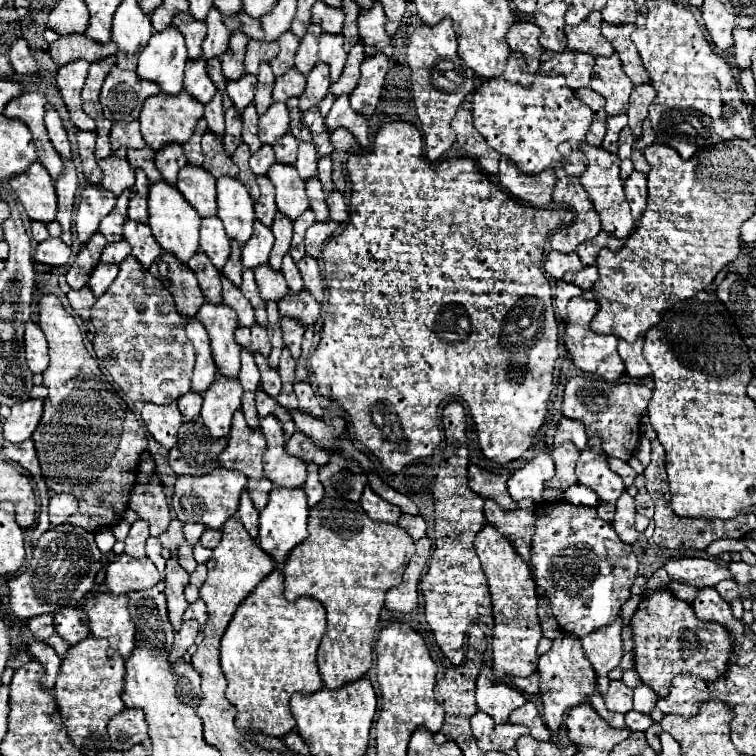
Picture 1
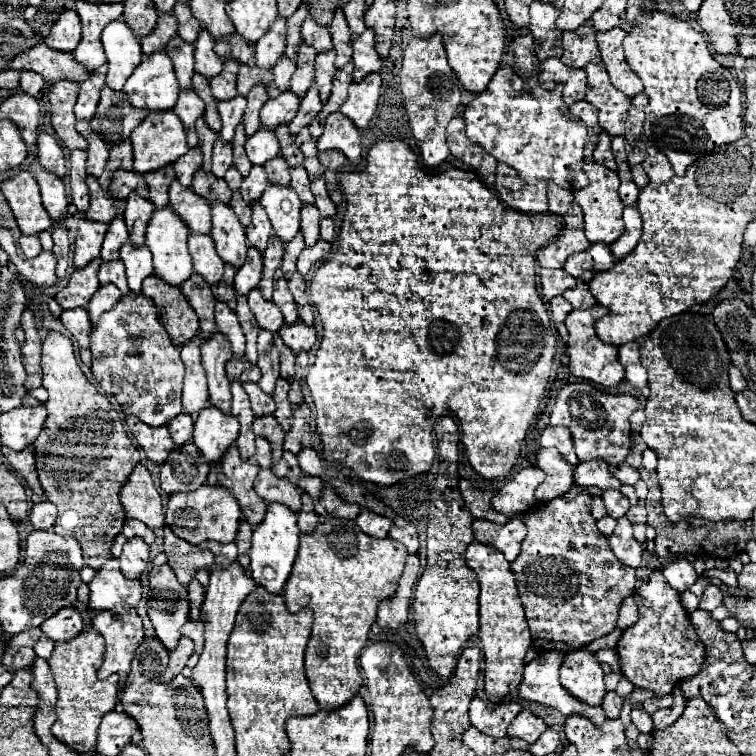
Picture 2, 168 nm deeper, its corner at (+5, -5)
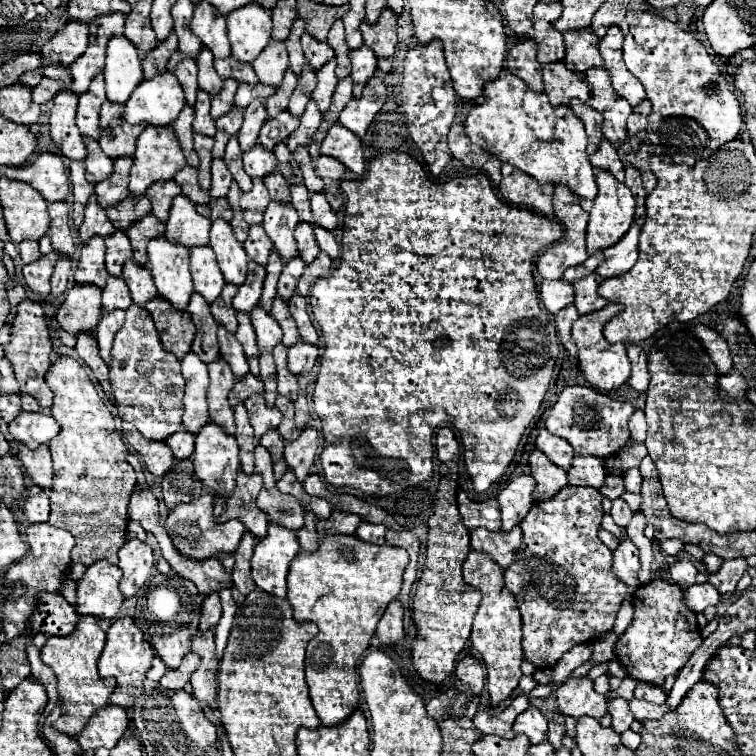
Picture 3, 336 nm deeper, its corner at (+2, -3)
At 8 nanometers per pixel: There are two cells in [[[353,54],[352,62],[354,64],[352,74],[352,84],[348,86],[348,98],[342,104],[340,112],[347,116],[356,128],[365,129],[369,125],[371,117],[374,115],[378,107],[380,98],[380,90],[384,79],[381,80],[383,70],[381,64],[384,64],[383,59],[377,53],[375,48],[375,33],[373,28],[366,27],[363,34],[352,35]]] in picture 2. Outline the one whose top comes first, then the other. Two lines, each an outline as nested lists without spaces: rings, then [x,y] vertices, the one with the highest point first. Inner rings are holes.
[[[366,27],[363,34],[352,35],[352,45],[354,48],[352,54],[354,64],[352,81],[361,81],[364,76],[371,74],[371,72],[383,72],[381,64],[384,64],[384,61],[375,48],[373,28]]]
[[[371,72],[361,81],[352,81],[348,86],[348,98],[342,104],[340,112],[347,116],[356,128],[365,129],[378,107],[383,74]]]

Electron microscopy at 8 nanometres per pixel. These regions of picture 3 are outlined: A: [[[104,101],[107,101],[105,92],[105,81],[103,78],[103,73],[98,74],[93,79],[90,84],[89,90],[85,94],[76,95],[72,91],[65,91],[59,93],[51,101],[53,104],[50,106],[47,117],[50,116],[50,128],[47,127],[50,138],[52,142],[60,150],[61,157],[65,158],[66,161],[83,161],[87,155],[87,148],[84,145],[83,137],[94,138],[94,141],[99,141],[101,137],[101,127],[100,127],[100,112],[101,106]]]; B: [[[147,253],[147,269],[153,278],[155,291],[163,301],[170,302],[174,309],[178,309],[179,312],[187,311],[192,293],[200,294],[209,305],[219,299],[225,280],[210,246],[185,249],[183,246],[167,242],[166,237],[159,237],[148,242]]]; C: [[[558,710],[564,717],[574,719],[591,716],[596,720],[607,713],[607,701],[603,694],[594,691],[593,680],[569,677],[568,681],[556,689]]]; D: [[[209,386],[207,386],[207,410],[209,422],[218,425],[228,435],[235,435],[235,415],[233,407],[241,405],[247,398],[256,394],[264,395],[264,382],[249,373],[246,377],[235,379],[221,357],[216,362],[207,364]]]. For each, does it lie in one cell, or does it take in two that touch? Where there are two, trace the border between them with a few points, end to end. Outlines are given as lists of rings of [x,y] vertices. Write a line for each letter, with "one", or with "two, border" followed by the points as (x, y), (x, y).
A: two, border (80, 96), (76, 104), (74, 123), (78, 128), (78, 132), (83, 136)
B: two, border (189, 249), (188, 268), (193, 292)
C: one
D: two, border (235, 379), (227, 396), (227, 401), (232, 407)

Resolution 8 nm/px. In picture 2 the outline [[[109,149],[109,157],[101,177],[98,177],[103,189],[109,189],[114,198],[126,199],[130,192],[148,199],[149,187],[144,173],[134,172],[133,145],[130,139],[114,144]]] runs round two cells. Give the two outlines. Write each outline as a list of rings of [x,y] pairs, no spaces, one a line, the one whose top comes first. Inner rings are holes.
[[[130,139],[119,144],[114,144],[109,149],[109,157],[101,177],[98,177],[103,189],[108,189],[111,178],[115,173],[115,169],[132,169],[133,167],[133,145]]]
[[[115,169],[108,189],[114,198],[126,199],[130,196],[130,192],[138,192],[138,196],[146,199],[149,196],[144,173],[134,172],[133,169]]]

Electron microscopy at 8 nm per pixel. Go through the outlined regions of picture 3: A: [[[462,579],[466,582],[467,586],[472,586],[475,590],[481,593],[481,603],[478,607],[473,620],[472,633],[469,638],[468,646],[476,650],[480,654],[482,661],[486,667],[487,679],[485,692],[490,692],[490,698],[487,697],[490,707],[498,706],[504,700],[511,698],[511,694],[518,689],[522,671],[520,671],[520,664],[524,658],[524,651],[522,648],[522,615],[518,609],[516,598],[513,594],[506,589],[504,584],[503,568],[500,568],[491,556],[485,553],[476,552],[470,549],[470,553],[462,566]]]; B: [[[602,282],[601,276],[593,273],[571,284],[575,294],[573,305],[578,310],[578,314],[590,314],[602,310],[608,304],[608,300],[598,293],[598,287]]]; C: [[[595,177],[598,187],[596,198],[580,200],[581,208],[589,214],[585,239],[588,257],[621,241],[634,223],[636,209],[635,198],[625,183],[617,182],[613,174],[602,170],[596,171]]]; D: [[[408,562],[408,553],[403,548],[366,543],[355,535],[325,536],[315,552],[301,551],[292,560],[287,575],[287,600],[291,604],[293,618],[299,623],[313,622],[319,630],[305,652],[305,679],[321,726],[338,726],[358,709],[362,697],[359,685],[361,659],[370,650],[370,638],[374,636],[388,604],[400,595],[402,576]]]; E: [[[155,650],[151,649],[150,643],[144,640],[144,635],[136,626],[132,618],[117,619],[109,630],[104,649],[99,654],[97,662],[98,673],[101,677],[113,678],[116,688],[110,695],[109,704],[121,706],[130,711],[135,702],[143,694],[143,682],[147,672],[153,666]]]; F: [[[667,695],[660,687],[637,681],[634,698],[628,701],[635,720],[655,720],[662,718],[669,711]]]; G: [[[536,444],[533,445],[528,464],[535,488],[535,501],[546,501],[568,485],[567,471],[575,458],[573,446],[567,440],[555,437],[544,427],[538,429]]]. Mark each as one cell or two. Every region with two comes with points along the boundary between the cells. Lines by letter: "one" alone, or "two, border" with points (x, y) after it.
A: one
B: one
C: one
D: one
E: one
F: two, border (634, 698), (643, 698), (657, 704), (665, 702)
G: two, border (533, 448), (539, 449), (553, 463), (566, 471)

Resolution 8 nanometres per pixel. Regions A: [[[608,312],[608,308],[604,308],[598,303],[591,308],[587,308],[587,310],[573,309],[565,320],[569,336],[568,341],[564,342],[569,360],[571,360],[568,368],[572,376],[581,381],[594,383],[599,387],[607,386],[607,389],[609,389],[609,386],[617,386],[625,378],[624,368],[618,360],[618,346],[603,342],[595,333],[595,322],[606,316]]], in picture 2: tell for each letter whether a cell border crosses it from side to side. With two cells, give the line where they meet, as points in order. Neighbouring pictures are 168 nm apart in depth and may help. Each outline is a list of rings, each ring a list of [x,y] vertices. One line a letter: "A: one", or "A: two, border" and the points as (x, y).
A: one

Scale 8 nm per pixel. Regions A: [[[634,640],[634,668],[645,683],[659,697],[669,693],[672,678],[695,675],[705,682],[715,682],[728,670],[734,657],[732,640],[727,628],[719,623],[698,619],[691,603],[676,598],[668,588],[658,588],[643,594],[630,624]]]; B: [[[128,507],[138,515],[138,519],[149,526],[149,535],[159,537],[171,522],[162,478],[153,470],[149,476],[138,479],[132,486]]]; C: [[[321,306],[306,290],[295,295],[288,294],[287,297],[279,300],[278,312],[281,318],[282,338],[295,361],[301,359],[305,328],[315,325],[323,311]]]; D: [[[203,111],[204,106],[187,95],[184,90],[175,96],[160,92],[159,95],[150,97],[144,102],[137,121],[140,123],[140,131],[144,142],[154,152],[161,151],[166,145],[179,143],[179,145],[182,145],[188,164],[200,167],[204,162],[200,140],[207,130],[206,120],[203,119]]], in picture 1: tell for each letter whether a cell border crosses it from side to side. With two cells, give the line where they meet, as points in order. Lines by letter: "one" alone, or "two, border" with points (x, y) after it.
A: one
B: one
C: two, border (280, 317), (293, 318), (305, 327)
D: two, border (202, 118), (195, 125), (193, 133), (188, 140), (181, 144)

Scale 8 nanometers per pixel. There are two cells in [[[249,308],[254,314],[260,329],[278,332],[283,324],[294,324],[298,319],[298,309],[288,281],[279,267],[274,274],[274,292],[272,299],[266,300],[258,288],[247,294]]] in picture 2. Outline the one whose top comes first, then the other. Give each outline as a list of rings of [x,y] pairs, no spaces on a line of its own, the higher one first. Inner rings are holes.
[[[280,267],[274,274],[272,301],[279,306],[280,312],[283,314],[284,324],[294,324],[296,322],[298,319],[297,305],[291,290],[289,290],[288,281]]]
[[[259,287],[249,291],[246,295],[251,313],[254,314],[260,329],[267,329],[272,333],[278,332],[284,324],[279,306],[275,305],[272,299],[266,300]]]

